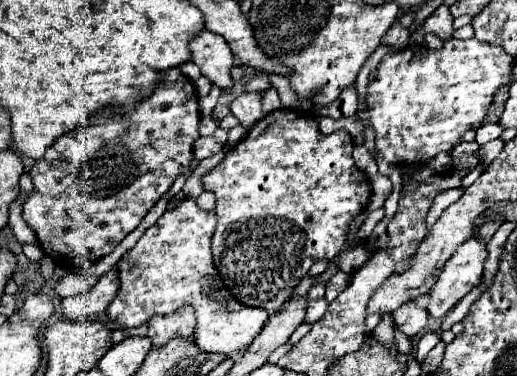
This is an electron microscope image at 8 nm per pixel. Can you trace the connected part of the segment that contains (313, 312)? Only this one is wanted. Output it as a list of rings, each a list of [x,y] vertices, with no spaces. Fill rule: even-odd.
[[[320,298],[320,300],[312,300],[312,302],[308,302],[304,324],[314,324],[314,322],[318,322],[318,320],[324,316],[326,308],[328,308],[326,298]]]

